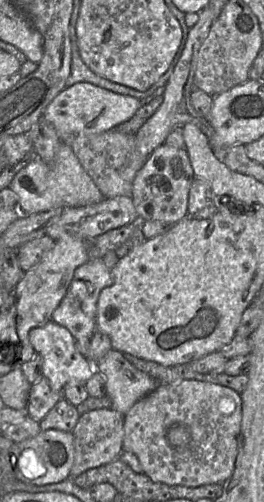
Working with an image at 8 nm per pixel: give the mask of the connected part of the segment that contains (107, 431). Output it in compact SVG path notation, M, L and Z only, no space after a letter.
M99 409L80 415L71 431L74 440L74 462L69 478L74 479L89 469L108 464L120 457L123 451L124 416L114 409Z

